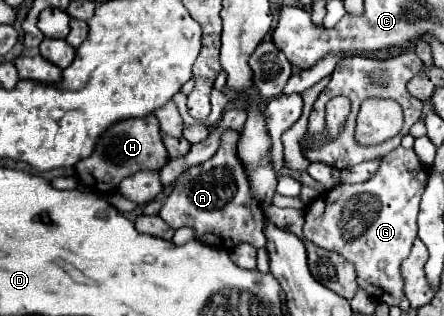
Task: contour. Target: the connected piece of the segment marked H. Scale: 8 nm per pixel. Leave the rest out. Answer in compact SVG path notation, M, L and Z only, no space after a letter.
M147 115L143 119L125 119L107 129L93 155L89 159L83 159L77 163L77 175L85 187L95 189L97 193L111 193L117 189L121 179L137 173L137 171L161 171L165 163L169 161L167 149L161 139L159 121L155 115Z

